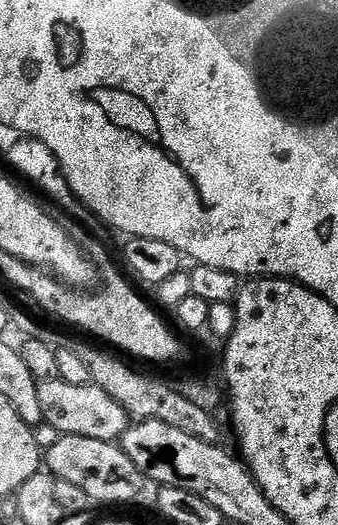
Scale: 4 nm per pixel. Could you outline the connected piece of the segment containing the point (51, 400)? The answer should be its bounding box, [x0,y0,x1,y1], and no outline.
[37,378,131,441]

